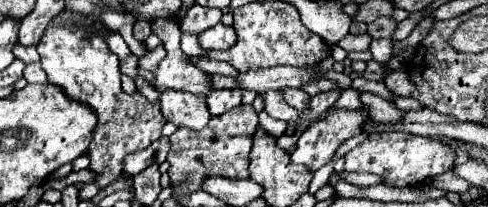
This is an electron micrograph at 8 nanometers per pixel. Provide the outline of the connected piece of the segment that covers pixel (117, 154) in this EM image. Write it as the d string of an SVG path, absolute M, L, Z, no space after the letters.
M87 20L87 26L81 28L73 28L73 26L51 26L45 30L37 50L41 54L41 66L47 72L47 80L59 88L63 88L63 92L75 100L75 102L83 102L87 104L95 114L97 114L97 126L93 130L93 140L89 144L89 170L97 174L95 184L103 190L109 184L113 184L121 174L123 174L123 158L131 152L137 150L145 150L151 142L155 142L161 136L161 128L165 124L165 118L161 116L159 110L159 102L149 102L143 94L125 94L121 90L121 82L119 82L119 60L117 56L107 48L105 40L95 36L95 30L101 26L95 26L95 20Z

